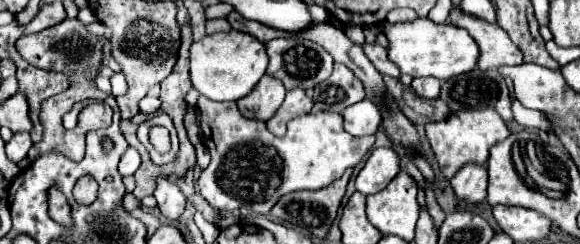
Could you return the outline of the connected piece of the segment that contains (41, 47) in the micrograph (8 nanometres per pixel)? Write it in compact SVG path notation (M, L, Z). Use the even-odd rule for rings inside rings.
M64 19L62 23L58 23L54 27L48 27L44 31L40 31L40 33L22 35L16 41L16 49L28 63L32 63L36 67L54 69L54 71L62 71L62 73L72 75L70 77L70 87L66 91L66 97L70 99L68 105L72 105L74 101L84 101L84 99L102 101L102 91L96 89L94 77L98 73L96 61L100 63L100 59L102 59L104 43L106 43L106 39L98 39L98 37L88 35L84 25L78 19Z

